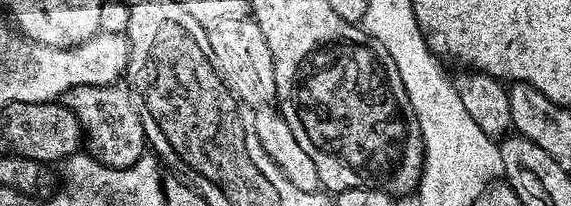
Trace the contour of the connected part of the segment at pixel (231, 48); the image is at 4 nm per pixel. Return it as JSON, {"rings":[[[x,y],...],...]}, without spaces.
{"rings":[[[251,17],[243,19],[225,19],[222,23],[212,24],[208,28],[211,41],[209,58],[219,77],[229,86],[238,100],[245,99],[252,105],[269,105],[276,100],[275,65],[271,61],[271,49],[263,37],[263,29]]]}

